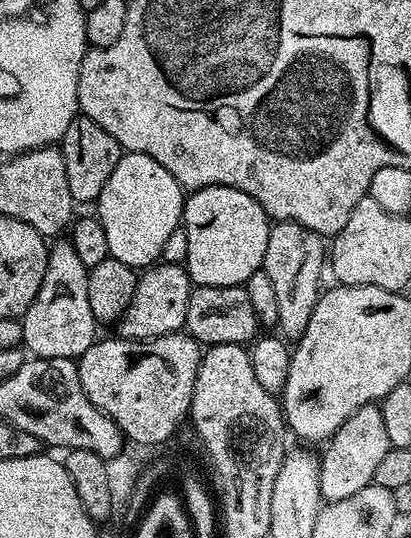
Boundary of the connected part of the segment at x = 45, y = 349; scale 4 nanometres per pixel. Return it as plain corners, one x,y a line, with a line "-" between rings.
69,241
54,242
49,249
47,273
43,273
43,285
31,309
20,318
22,344
30,356
38,359
80,359
98,338
99,324
91,313
91,301
87,297
89,269
79,261
79,255

